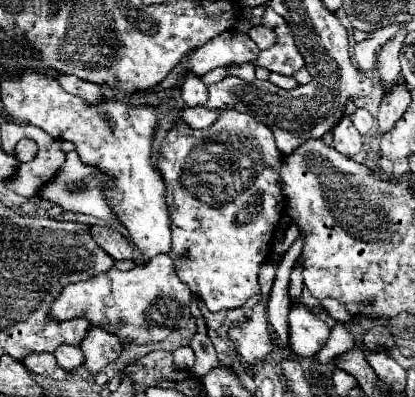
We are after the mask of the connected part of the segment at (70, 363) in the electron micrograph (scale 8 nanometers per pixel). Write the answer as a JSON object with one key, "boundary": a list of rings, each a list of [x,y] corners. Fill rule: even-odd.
{"boundary":[[[62,345],[54,351],[54,357],[58,359],[58,365],[64,369],[64,371],[74,371],[82,365],[82,351],[80,347],[74,347],[74,345]]]}

